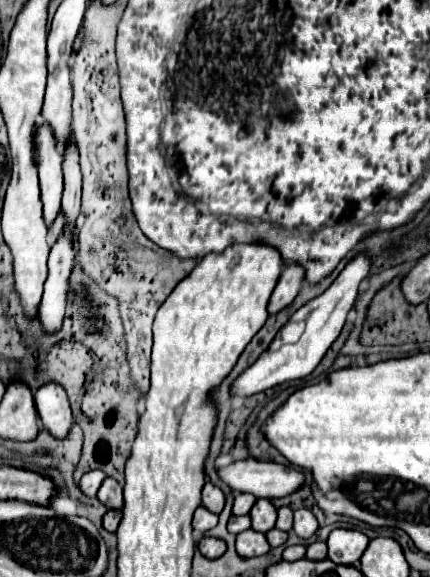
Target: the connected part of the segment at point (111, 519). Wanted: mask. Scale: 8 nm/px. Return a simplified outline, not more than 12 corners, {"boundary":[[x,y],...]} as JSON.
{"boundary":[[108,511],[104,515],[104,529],[116,533],[122,511]]}

